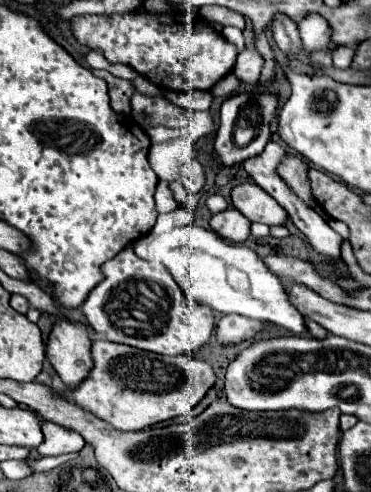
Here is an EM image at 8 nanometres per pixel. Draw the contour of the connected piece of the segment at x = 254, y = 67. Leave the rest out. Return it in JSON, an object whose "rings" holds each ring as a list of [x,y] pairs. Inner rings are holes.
{"rings":[[[244,49],[240,55],[238,55],[238,63],[236,63],[236,69],[234,69],[234,75],[246,83],[250,83],[252,87],[258,85],[258,79],[260,79],[260,71],[262,71],[262,55],[256,51],[256,49]]]}

